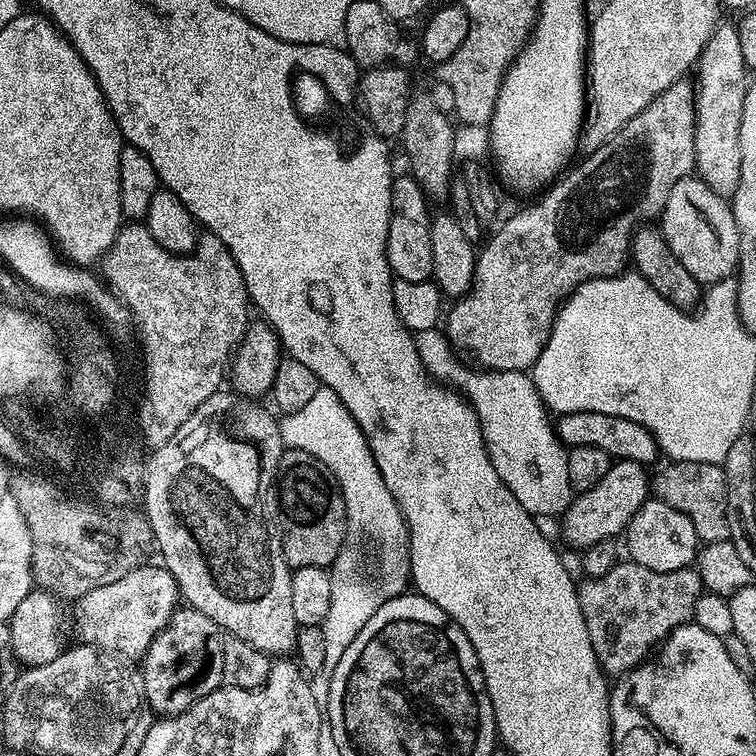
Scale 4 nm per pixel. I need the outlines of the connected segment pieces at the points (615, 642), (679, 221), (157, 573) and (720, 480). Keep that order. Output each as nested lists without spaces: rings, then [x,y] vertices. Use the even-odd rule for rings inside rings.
[[[617,562],[614,570],[602,574],[602,578],[587,578],[583,583],[579,585],[578,591],[582,618],[586,618],[586,630],[590,634],[590,646],[594,646],[594,654],[601,668],[612,678],[619,678],[632,668],[643,664],[649,659],[653,649],[663,644],[669,632],[689,623],[702,591],[700,576],[695,567],[659,572],[646,570],[646,566],[638,566],[631,562]]]
[[[693,174],[682,178],[670,190],[664,211],[658,217],[658,227],[663,232],[674,258],[694,274],[702,286],[727,280],[737,271],[740,262],[738,222],[732,213],[731,203],[725,197],[714,194],[710,186]]]
[[[148,562],[130,570],[130,574],[118,578],[118,582],[110,582],[110,586],[98,586],[98,590],[90,590],[90,594],[80,597],[75,601],[73,608],[76,609],[73,610],[72,616],[70,612],[70,624],[72,620],[73,626],[76,627],[75,639],[81,644],[94,644],[105,652],[114,652],[125,658],[140,658],[150,646],[150,642],[154,642],[156,635],[170,622],[181,600],[180,587],[176,585],[168,569],[163,566],[155,568]]]
[[[668,466],[665,472],[651,477],[650,488],[655,499],[666,502],[666,506],[674,506],[674,510],[682,510],[690,522],[694,522],[694,530],[704,543],[722,542],[729,539],[728,519],[726,518],[726,478],[720,466]]]

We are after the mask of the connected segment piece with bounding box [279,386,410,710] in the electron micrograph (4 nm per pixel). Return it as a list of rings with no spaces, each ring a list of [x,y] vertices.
[[[320,387],[318,391],[302,406],[302,410],[279,417],[280,433],[285,449],[302,450],[319,460],[332,471],[332,477],[340,486],[344,495],[344,505],[348,515],[348,532],[361,536],[364,540],[376,543],[376,569],[372,580],[356,565],[356,560],[349,554],[341,554],[332,565],[332,585],[330,586],[330,614],[326,614],[324,623],[319,625],[322,638],[326,642],[326,655],[322,670],[311,673],[308,685],[314,702],[320,709],[328,707],[330,678],[334,678],[334,666],[346,654],[346,646],[358,638],[358,630],[370,622],[374,610],[382,606],[390,596],[401,595],[409,587],[408,570],[408,525],[394,494],[390,492],[378,466],[374,454],[368,449],[368,439],[363,430],[354,422],[346,406],[334,394],[334,390]]]

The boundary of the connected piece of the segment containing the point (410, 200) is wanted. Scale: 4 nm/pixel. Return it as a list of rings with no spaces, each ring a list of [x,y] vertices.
[[[397,175],[392,182],[392,213],[388,223],[386,238],[386,258],[392,267],[395,279],[406,279],[408,282],[432,280],[434,258],[430,255],[430,226],[433,213],[428,212],[430,201],[425,196],[420,183],[411,175]]]

